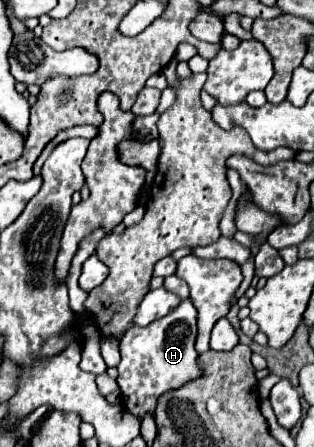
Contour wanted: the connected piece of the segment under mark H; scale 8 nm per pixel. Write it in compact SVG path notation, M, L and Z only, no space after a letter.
M190 299L180 301L170 315L164 315L162 319L156 319L154 323L146 327L132 325L124 337L122 337L122 361L118 365L118 385L122 391L124 407L136 415L142 417L144 413L156 409L156 399L166 393L168 389L182 387L182 383L188 383L190 379L198 377L198 365L196 365L196 311L194 303Z

